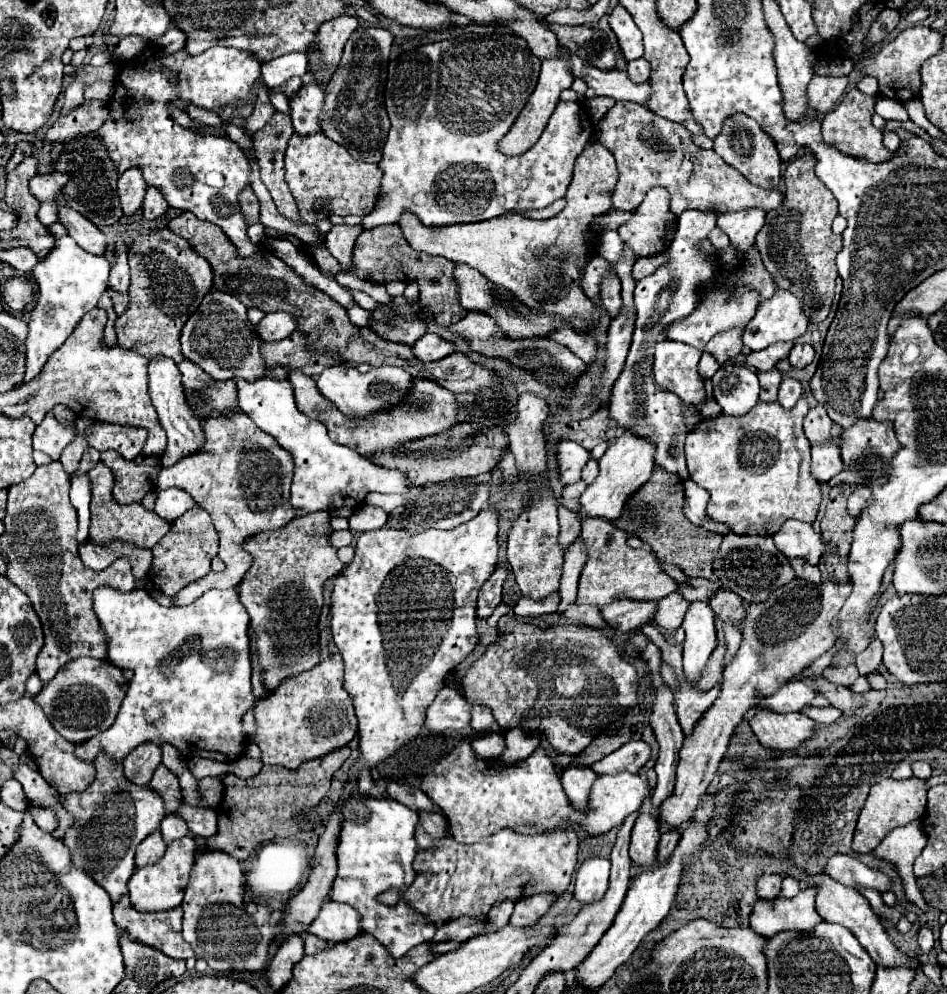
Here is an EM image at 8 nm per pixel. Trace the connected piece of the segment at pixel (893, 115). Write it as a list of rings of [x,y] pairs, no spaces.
[[[879,95],[876,98],[875,112],[885,120],[906,121],[909,119],[906,109],[902,103],[898,103],[895,99],[888,99]]]

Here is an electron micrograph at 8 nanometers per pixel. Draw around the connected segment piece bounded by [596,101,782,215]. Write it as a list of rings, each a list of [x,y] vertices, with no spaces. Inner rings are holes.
[[[618,101],[614,109],[596,125],[596,141],[616,157],[620,181],[616,183],[612,205],[620,211],[634,211],[652,187],[664,187],[670,193],[674,215],[688,209],[712,213],[740,209],[770,211],[782,205],[782,193],[778,189],[766,191],[762,187],[754,187],[740,171],[726,165],[716,151],[698,149],[686,127],[654,115],[644,105]]]

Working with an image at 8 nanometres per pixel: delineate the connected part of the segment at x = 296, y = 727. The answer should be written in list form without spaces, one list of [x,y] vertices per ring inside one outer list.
[[[330,655],[318,667],[286,679],[280,689],[254,707],[256,731],[250,737],[262,751],[262,761],[298,769],[310,759],[324,757],[338,747],[346,747],[358,733],[352,697],[344,689],[344,665],[340,655]]]

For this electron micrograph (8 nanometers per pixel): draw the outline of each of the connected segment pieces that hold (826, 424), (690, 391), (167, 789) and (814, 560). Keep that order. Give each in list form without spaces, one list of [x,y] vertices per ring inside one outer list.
[[[822,405],[810,409],[810,413],[806,415],[806,421],[804,421],[804,433],[806,433],[806,439],[812,443],[812,445],[820,445],[820,443],[828,443],[832,439],[832,421],[830,417],[826,415],[826,409]]]
[[[662,341],[658,343],[656,347],[656,359],[654,359],[654,377],[656,377],[656,383],[660,387],[664,387],[666,391],[672,391],[676,393],[684,403],[688,405],[696,405],[700,409],[700,415],[704,419],[710,419],[710,417],[718,417],[720,415],[720,407],[714,399],[708,399],[706,395],[706,389],[704,389],[704,379],[702,375],[698,373],[698,361],[700,361],[700,355],[694,347],[686,347],[684,343],[674,343],[674,341]]]
[[[158,765],[158,769],[154,771],[154,777],[150,781],[150,787],[152,787],[154,793],[158,793],[164,799],[166,815],[170,815],[170,813],[180,809],[182,797],[180,797],[178,777],[166,765]]]
[[[786,521],[772,539],[782,555],[788,559],[804,559],[810,565],[818,565],[824,551],[822,535],[816,533],[810,523],[802,521]]]

